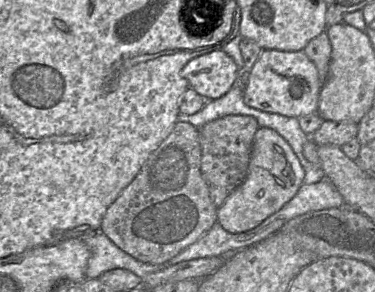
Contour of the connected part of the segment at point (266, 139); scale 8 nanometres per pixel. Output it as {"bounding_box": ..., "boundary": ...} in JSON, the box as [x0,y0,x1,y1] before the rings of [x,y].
{"bounding_box":[217,127,304,233],"boundary":[[[259,127],[255,132],[251,158],[244,180],[217,209],[217,222],[228,232],[241,233],[253,229],[286,204],[303,184],[304,170],[288,142],[274,129]]]}

